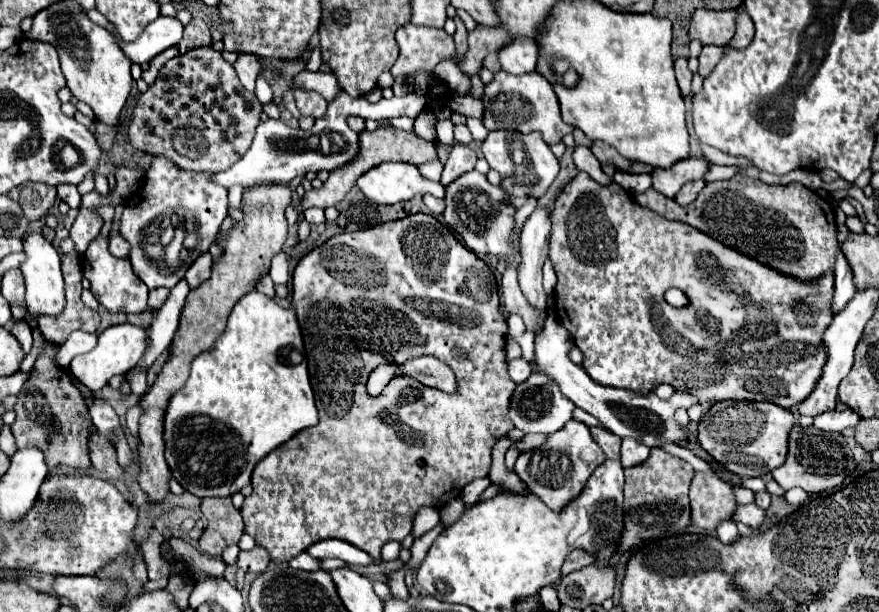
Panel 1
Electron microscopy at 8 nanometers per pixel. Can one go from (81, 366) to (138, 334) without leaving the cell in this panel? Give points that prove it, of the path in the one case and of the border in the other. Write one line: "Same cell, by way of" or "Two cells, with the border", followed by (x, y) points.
Same cell, by way of (131, 342)

